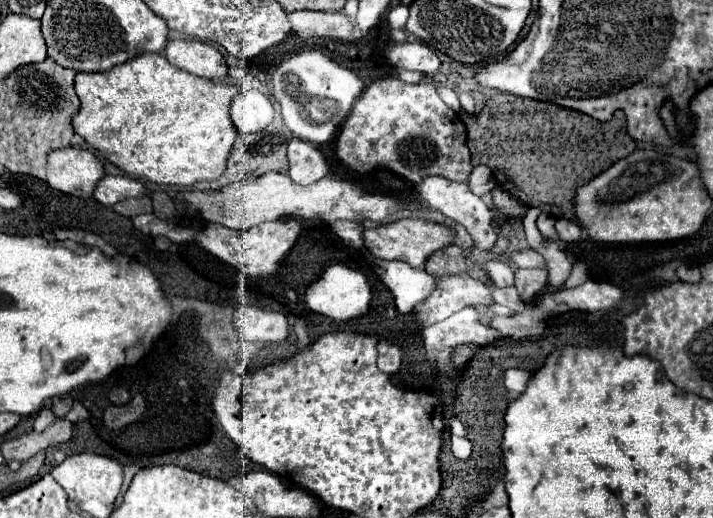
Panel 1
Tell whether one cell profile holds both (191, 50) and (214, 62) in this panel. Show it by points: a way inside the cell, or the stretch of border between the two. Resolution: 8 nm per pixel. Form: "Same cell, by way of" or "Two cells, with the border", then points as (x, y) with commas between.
Same cell, by way of (203, 64)

